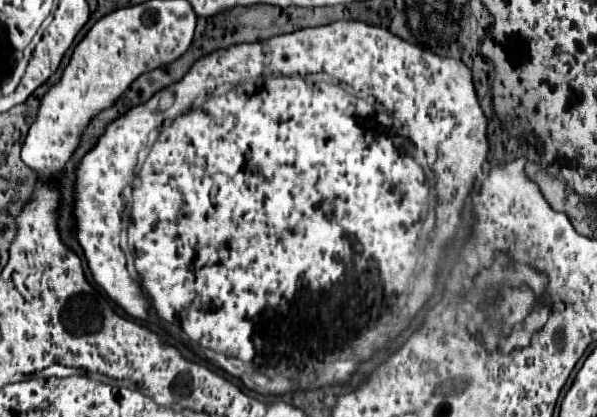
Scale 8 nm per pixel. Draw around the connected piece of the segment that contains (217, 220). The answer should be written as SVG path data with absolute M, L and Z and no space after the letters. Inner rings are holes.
M338 20L338 22L332 22L332 24L326 24L326 26L318 26L318 28L306 28L306 30L298 30L298 32L292 32L292 33L289 33L289 34L282 34L282 36L276 36L276 38L270 38L270 40L264 40L264 42L254 42L254 44L240 44L240 46L232 46L232 48L228 48L228 52L214 52L214 54L210 54L210 56L204 56L204 58L200 58L200 60L198 60L198 62L196 62L196 64L194 64L194 66L192 66L192 68L190 68L190 72L188 72L188 74L186 74L186 76L184 76L184 78L182 78L182 80L180 80L180 82L176 82L176 84L172 84L172 86L168 86L168 88L166 88L166 92L170 92L170 94L174 94L174 104L172 104L172 106L170 106L170 108L168 108L168 110L164 110L164 112L162 112L162 110L160 110L160 106L158 106L158 104L160 104L160 96L162 96L162 92L158 92L158 94L154 94L154 96L152 96L152 98L150 98L150 100L148 100L148 102L144 102L144 104L138 104L138 106L134 106L134 108L132 108L132 110L128 110L128 112L126 112L126 114L124 114L124 116L120 116L120 118L118 118L118 120L114 120L114 122L112 122L112 124L108 124L108 128L106 128L106 132L104 132L104 134L102 134L102 136L100 136L100 140L98 140L98 144L96 144L96 146L94 146L94 148L92 148L92 150L90 150L90 152L88 152L88 154L86 154L86 156L84 156L84 158L82 158L82 162L80 162L80 166L78 166L78 180L76 180L76 226L78 226L78 242L80 242L80 244L82 244L82 248L84 248L84 254L86 254L86 260L88 260L88 266L90 266L90 272L92 272L92 276L94 276L94 280L96 280L96 282L98 282L98 284L100 284L100 286L102 286L102 288L104 288L104 290L106 290L106 294L108 294L108 296L110 296L110 298L112 298L112 300L114 300L114 302L116 302L116 304L118 304L118 306L122 306L122 308L124 308L124 310L126 310L126 312L128 312L128 314L130 314L130 316L132 316L132 318L140 318L140 320L146 320L146 316L150 316L150 304L148 304L148 298L150 298L150 302L152 302L152 308L156 308L156 312L158 312L158 316L160 316L160 318L162 318L162 320L166 320L166 322L176 322L176 324L178 324L178 326L180 326L180 328L182 328L182 330L184 330L184 332L186 332L186 334L188 334L188 336L190 336L190 340L196 340L196 342L200 342L200 344L202 344L202 346L206 346L206 348L212 348L212 350L216 350L216 352L220 352L220 354L226 354L226 356L234 356L234 358L238 358L238 360L242 360L242 362L244 362L244 364L246 364L246 370L244 370L244 372L240 372L240 378L242 378L242 382L244 382L244 384L246 384L246 386L248 386L248 388L252 388L252 390L256 390L256 392L262 392L262 394L284 394L284 392L290 392L290 390L298 390L298 388L302 388L302 390L306 390L306 388L320 388L320 386L328 386L328 384L334 384L334 382L346 382L346 380L348 380L348 378L350 378L350 376L352 376L352 372L354 372L354 370L356 370L356 364L360 364L360 362L362 362L362 360L366 360L366 358L370 358L370 356L372 356L372 352L374 352L374 350L376 350L376 348L378 348L378 346L384 346L384 344L386 344L386 342L392 342L392 341L395 341L395 340L396 340L396 338L397 338L397 335L398 335L398 334L400 334L400 333L401 333L401 332L402 332L402 331L404 331L404 330L406 330L406 329L407 329L407 328L408 328L408 326L409 326L409 321L410 321L410 320L412 320L412 319L411 319L411 316L409 316L409 315L408 315L408 314L409 314L409 313L419 313L419 311L420 311L420 310L421 310L421 309L423 309L423 308L424 308L424 307L426 307L426 306L427 306L427 305L428 305L428 304L430 304L430 303L431 303L431 302L432 302L432 304L433 304L433 300L435 300L435 299L436 299L436 298L437 298L437 297L438 297L438 299L436 299L436 301L437 301L437 300L438 300L438 301L440 301L440 300L441 300L441 299L442 299L442 294L443 294L443 293L444 293L444 288L445 288L445 286L446 286L446 283L445 283L445 280L446 280L446 279L448 279L448 278L450 278L450 276L451 276L451 275L450 275L450 273L451 273L451 270L452 270L452 268L453 268L453 267L450 267L450 268L449 268L449 269L448 269L448 268L447 268L447 238L450 238L450 236L452 236L452 234L456 234L456 224L458 224L458 220L460 220L460 210L462 210L462 206L464 206L464 200L466 200L466 198L468 198L468 192L470 192L470 188L472 188L472 184L474 184L474 180L476 180L476 176L478 176L478 170L480 170L480 166L482 166L482 162L484 162L484 156L486 156L486 152L488 152L488 140L486 140L486 118L484 118L484 112L482 112L482 108L480 108L480 104L478 104L478 98L476 98L476 90L474 90L474 84L472 84L472 76L470 76L470 70L468 70L468 68L466 68L466 66L464 66L464 64L462 64L462 62L460 62L460 60L454 60L454 58L444 58L444 56L436 56L436 54L432 54L432 52L426 52L426 50L422 50L422 48L418 48L418 46L414 46L414 44L410 44L410 42L406 42L406 40L398 40L398 36L394 36L394 34L390 34L390 32L386 32L386 30L384 30L384 28L378 28L378 26L368 26L368 24L364 24L364 22L346 22L346 20ZM222 86L226 86L226 88L232 88L232 90L228 90L228 92L226 92L226 94L220 94L220 96L218 96L218 94L214 94L214 90L216 90L216 88L222 88ZM196 98L206 98L206 100L204 100L204 102L202 102L202 104L198 104L198 108L197 108L197 107L196 107L196 105L194 105L194 100L196 100ZM150 132L159 132L159 133L160 133L160 136L158 136L158 140L156 140L156 142L154 142L154 144L152 144L152 148L150 148L150 156L148 156L148 158L146 158L146 162L144 162L144 164L142 164L142 168L140 168L140 172L138 172L138 164L139 164L139 160L138 160L138 152L140 152L140 148L144 148L144 146L148 146L148 138L150 138ZM132 182L134 182L134 204L132 204L132 212L130 212L130 222L128 222L128 226L126 226L126 234L128 234L128 244L130 244L130 248L132 248L132 254L134 254L134 264L136 264L136 272L138 272L138 274L140 274L140 284L142 284L142 288L140 288L140 284L138 284L138 282L136 282L136 280L134 280L134 278L132 278L132 276L130 276L130 274L128 274L128 268L126 268L126 258L124 258L124 252L122 252L122 248L120 248L120 242L118 242L118 240L120 240L120 232L122 232L122 210L124 210L124 206L126 206L126 198L124 198L124 196L122 196L122 190L124 190L124 188L126 188L126 186L132 186ZM256 334L258 334L258 340L262 340L262 342L260 342L260 356L258 356L258 360L262 360L262 364L256 364L256 354L258 354L258 348L254 348L254 336L256 336Z

